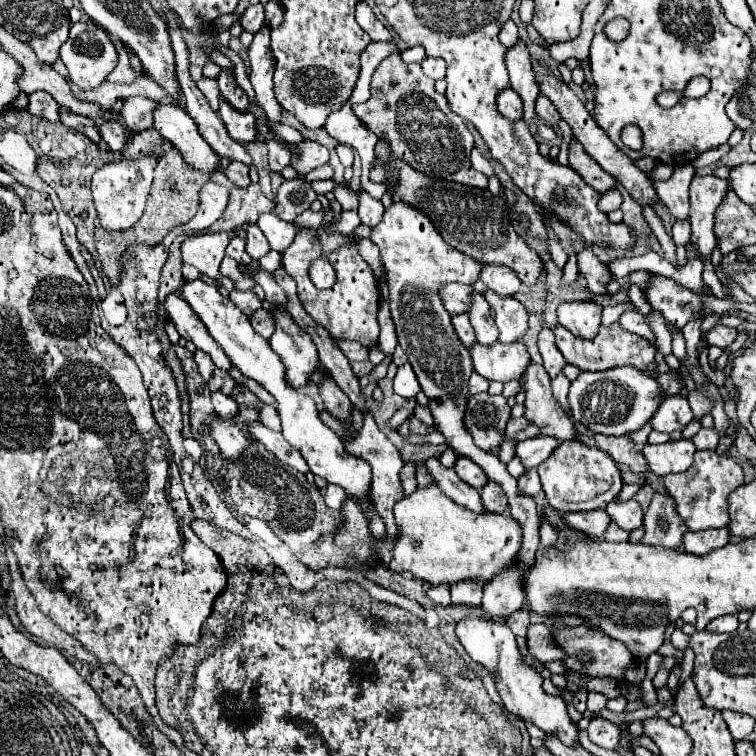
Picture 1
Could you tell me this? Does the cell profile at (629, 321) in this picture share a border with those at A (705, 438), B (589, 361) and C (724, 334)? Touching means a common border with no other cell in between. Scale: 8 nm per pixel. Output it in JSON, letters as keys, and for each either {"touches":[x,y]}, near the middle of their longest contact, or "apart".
{"A":"apart","B":{"touches":[635,333]},"C":"apart"}

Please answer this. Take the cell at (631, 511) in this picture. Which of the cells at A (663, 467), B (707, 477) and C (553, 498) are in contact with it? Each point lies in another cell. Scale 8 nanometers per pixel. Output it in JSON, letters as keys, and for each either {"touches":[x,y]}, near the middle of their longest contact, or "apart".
{"A":"apart","B":"apart","C":{"touches":[609,502]}}

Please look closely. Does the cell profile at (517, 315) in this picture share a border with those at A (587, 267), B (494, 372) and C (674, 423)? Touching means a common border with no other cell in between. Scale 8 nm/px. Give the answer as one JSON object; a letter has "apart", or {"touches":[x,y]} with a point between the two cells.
{"A":"apart","B":{"touches":[508,342]},"C":"apart"}

